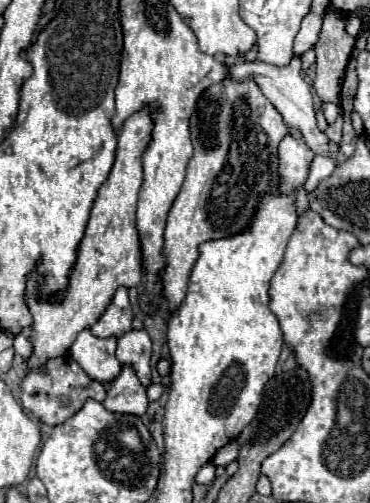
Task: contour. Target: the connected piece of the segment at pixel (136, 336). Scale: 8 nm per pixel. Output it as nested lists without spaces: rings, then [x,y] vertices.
[[[145,329],[129,331],[117,341],[117,359],[135,369],[143,387],[151,385],[151,339]]]

